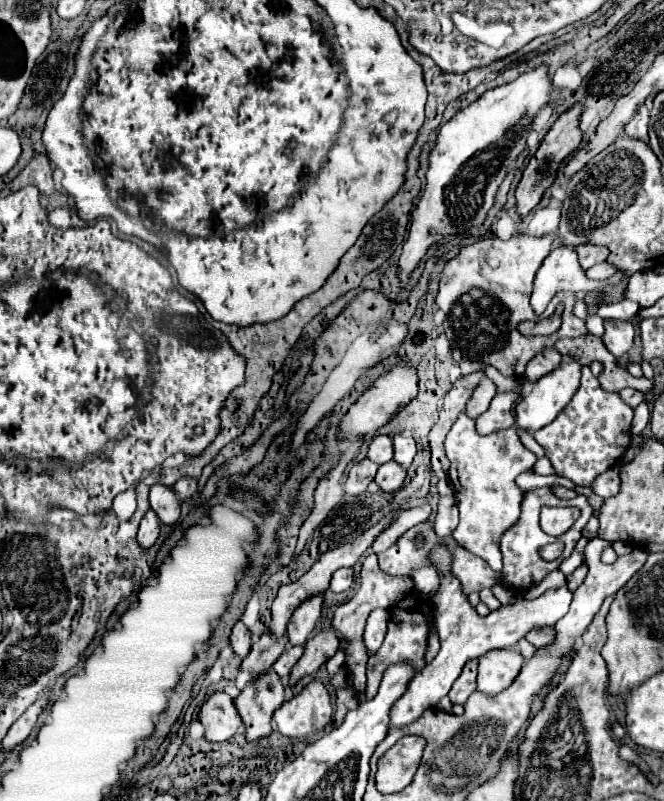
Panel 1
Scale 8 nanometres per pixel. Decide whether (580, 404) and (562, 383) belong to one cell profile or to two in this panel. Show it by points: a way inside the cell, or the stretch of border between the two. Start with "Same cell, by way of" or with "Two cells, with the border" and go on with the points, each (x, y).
Two cells, with the border (533, 433), (553, 422), (556, 416), (566, 407), (566, 404), (570, 402), (571, 397), (574, 396), (579, 386), (581, 365)

